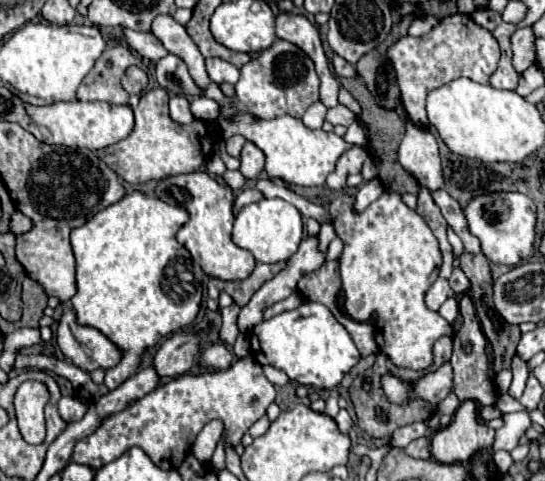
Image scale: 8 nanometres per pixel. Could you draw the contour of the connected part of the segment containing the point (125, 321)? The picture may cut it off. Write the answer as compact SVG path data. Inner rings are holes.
M131 192L97 212L83 226L71 230L71 246L77 260L77 294L71 298L71 304L77 320L79 324L101 330L123 350L123 360L105 374L105 386L109 390L115 390L115 386L123 384L135 372L145 348L155 346L161 336L189 326L199 312L203 296L201 278L205 274L201 266L193 262L189 250L175 240L177 230L187 218L189 214L179 206L171 206L145 192Z

